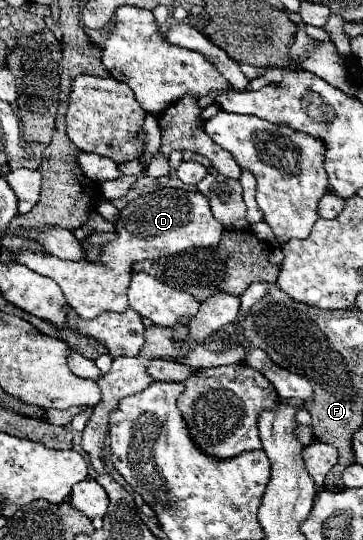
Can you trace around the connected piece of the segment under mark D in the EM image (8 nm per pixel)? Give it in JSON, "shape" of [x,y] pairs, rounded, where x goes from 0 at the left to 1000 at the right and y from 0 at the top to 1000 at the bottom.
{"shape":[[[444,348],[394,359],[355,374],[317,415],[322,444],[278,459],[278,485],[196,485],[140,470],[102,470],[85,463],[52,463],[47,485],[74,496],[146,515],[174,537],[190,567],[229,589],[256,593],[278,578],[344,578],[355,570],[350,533],[361,522],[361,489],[377,481],[438,478],[449,470],[504,467],[515,459],[576,459],[609,441],[614,419],[587,404],[576,374],[548,356]]]}

